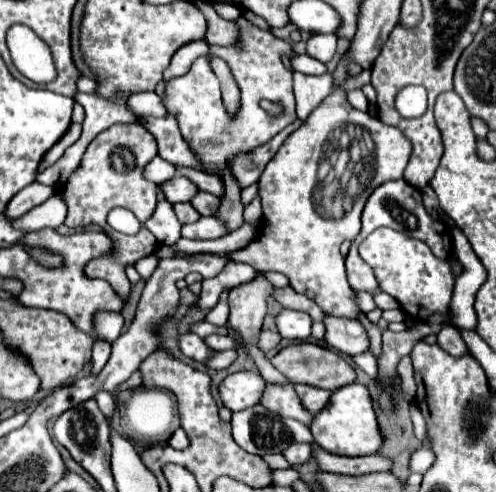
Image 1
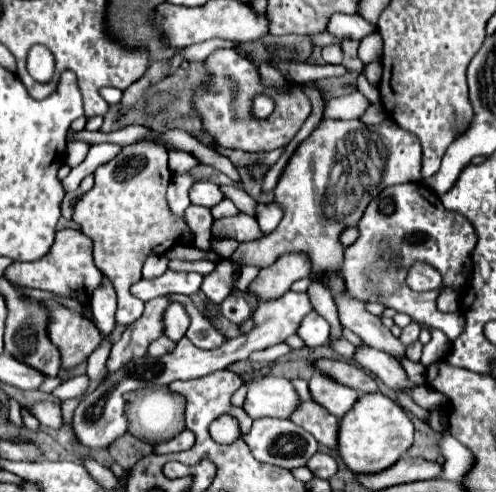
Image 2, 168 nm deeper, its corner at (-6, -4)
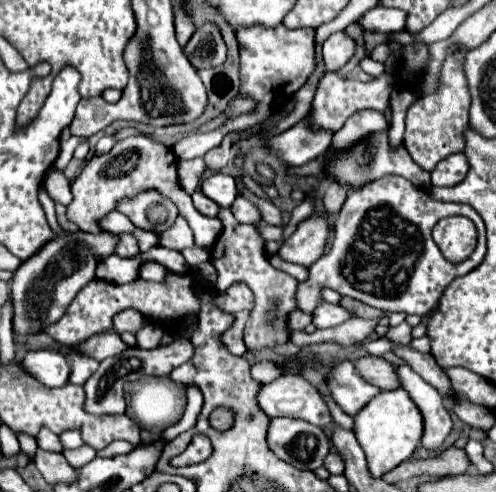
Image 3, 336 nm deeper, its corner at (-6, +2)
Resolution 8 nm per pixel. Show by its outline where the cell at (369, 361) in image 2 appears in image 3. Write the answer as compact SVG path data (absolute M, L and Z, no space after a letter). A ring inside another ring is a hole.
M394 366L394 372L398 376L400 388L408 392L408 396L418 406L424 418L422 444L430 450L438 448L452 430L452 418L446 410L444 398L434 386L424 382L410 366Z

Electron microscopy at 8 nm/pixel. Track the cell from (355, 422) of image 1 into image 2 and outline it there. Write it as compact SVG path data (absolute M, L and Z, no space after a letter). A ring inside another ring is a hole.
M372 392L354 404L342 418L338 434L338 454L354 474L378 474L398 462L414 440L414 424L408 414L392 398Z

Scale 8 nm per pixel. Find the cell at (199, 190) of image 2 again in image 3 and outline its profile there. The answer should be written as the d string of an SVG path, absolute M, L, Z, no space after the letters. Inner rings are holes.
M220 172L204 178L202 184L200 184L200 190L222 208L228 208L234 202L234 198L238 196L236 180L232 176L220 174Z

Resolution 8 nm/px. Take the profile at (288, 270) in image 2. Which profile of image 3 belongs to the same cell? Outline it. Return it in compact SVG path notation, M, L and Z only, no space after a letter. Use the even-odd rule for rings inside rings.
M308 218L296 228L290 240L282 244L278 254L284 262L310 268L310 264L314 264L322 256L326 236L328 236L326 218Z

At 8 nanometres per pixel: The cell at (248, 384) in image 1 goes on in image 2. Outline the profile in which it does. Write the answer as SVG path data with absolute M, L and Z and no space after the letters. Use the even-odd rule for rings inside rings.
M264 376L248 384L244 410L250 418L290 418L300 406L300 396L288 378Z

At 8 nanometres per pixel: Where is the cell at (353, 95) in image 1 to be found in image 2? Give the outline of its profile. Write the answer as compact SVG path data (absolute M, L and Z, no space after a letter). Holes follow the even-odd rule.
M352 92L344 98L330 100L324 108L324 118L332 118L332 120L360 118L368 106L370 106L370 102L366 96L362 96L360 92Z

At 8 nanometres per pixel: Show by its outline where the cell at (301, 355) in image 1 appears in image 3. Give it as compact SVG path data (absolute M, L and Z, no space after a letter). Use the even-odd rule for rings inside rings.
M362 356L354 362L356 372L370 384L374 384L380 390L394 390L398 388L398 380L394 376L394 368L384 358L376 356Z

